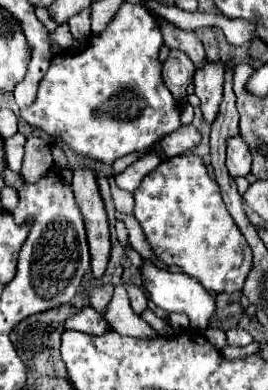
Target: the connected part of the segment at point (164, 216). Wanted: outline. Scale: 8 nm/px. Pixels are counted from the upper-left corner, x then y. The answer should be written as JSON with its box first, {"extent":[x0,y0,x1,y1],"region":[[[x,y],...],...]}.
{"extent":[133,154,251,292],"region":[[[183,154],[165,158],[141,180],[133,196],[133,216],[139,220],[157,260],[165,262],[165,266],[179,266],[185,274],[197,278],[207,292],[239,292],[243,288],[243,282],[251,270],[251,248],[247,246],[243,234],[239,234],[239,228],[235,226],[231,214],[227,214],[219,184],[209,176],[207,166],[199,156]]]}

